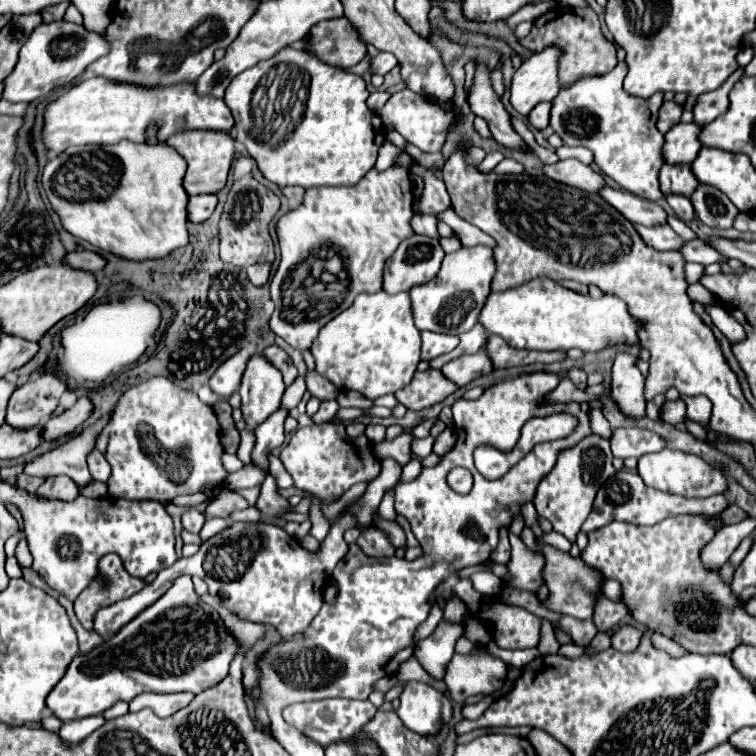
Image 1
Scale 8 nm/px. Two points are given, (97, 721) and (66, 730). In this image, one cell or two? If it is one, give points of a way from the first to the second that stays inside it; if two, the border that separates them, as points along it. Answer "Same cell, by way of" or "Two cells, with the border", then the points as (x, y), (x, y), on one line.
Same cell, by way of (81, 729)

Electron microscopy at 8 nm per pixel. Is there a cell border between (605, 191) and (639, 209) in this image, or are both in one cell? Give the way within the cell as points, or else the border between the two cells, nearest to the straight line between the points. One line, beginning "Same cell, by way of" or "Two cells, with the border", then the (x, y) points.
Same cell, by way of (622, 201)

